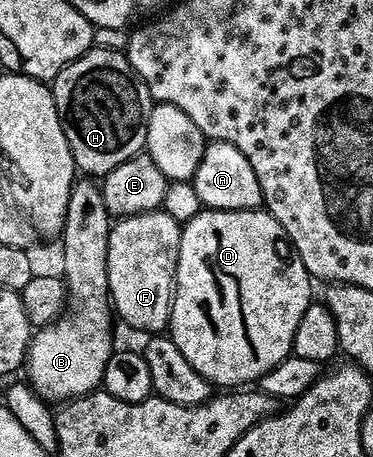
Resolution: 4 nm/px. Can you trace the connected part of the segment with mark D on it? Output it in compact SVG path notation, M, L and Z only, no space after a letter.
M206 208L196 214L188 223L182 225L182 237L180 238L180 250L178 251L178 265L174 271L174 305L170 311L170 327L168 335L176 342L180 354L192 362L192 370L196 370L211 385L223 384L223 389L234 390L239 386L253 385L261 376L268 374L272 366L284 362L286 356L294 351L294 339L296 338L296 326L300 326L300 318L304 318L304 310L312 302L310 296L310 284L312 277L306 271L304 262L296 254L296 250L290 245L286 231L276 222L276 218L262 208L249 208L248 210L220 210L219 208Z

